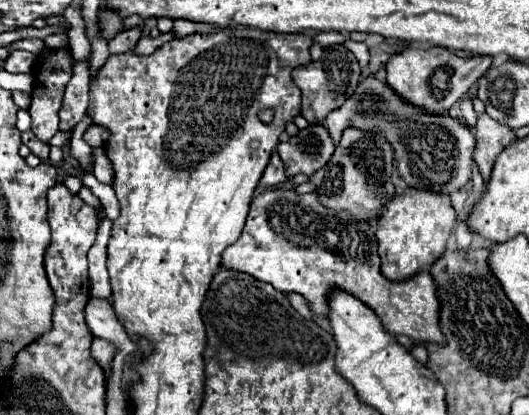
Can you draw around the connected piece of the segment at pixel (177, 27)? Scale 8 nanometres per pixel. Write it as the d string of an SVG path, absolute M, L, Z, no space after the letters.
M176 20L172 30L176 32L176 36L186 36L186 34L194 34L198 30L198 24L192 20Z

